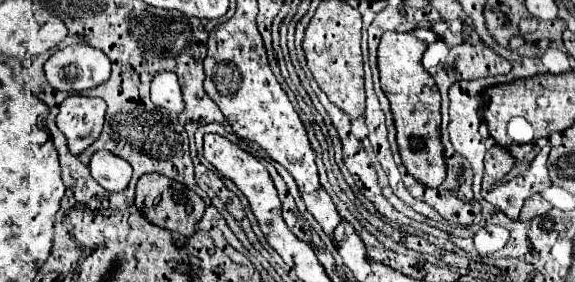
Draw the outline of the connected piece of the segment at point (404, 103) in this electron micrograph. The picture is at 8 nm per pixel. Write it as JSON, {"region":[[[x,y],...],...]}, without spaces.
{"region":[[[385,33],[379,43],[379,73],[381,89],[391,103],[403,165],[421,183],[427,183],[429,187],[439,187],[445,179],[445,157],[439,139],[441,95],[435,79],[423,69],[421,57],[425,49],[427,43],[417,39],[413,33]]]}

